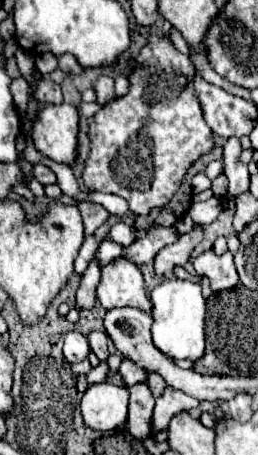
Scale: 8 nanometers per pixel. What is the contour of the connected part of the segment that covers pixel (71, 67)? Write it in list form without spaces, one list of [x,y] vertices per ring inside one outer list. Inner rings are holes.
[[[66,53],[66,55],[60,55],[60,57],[58,57],[58,69],[66,71],[66,73],[82,73],[80,63],[78,63],[78,61],[76,61],[76,57],[74,57],[74,55],[70,55],[70,53]]]

